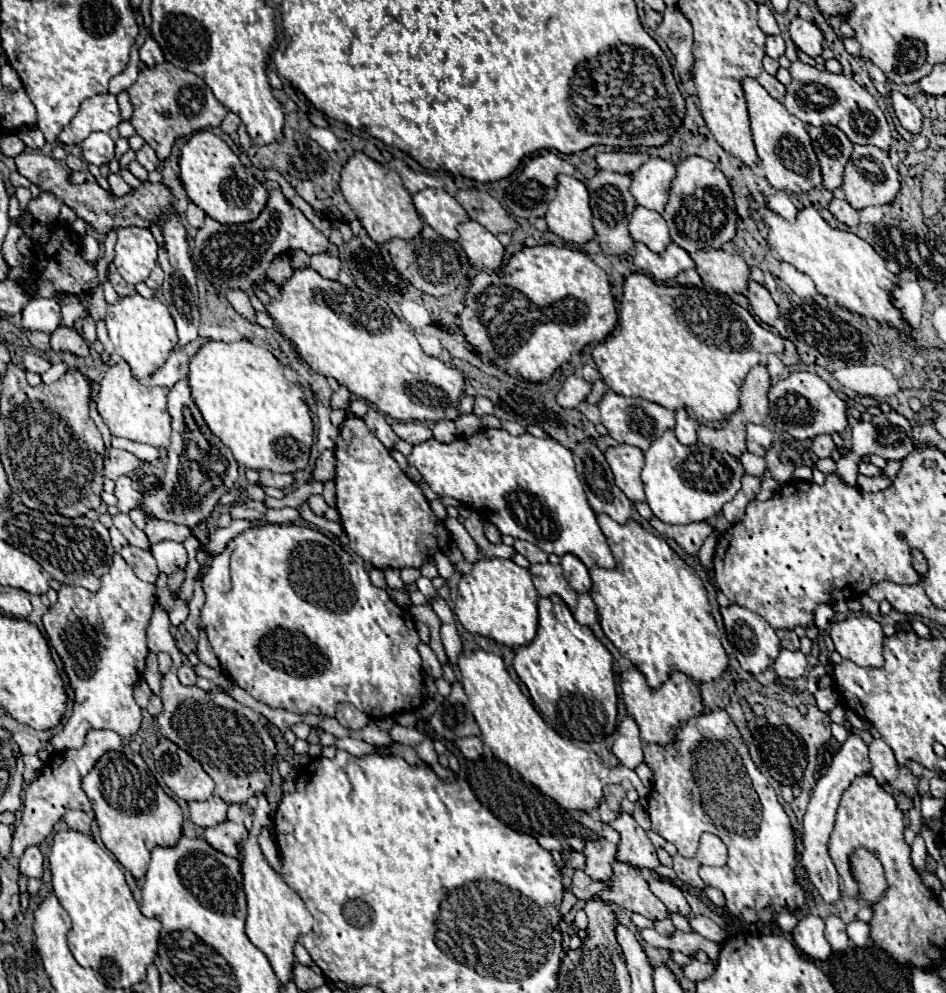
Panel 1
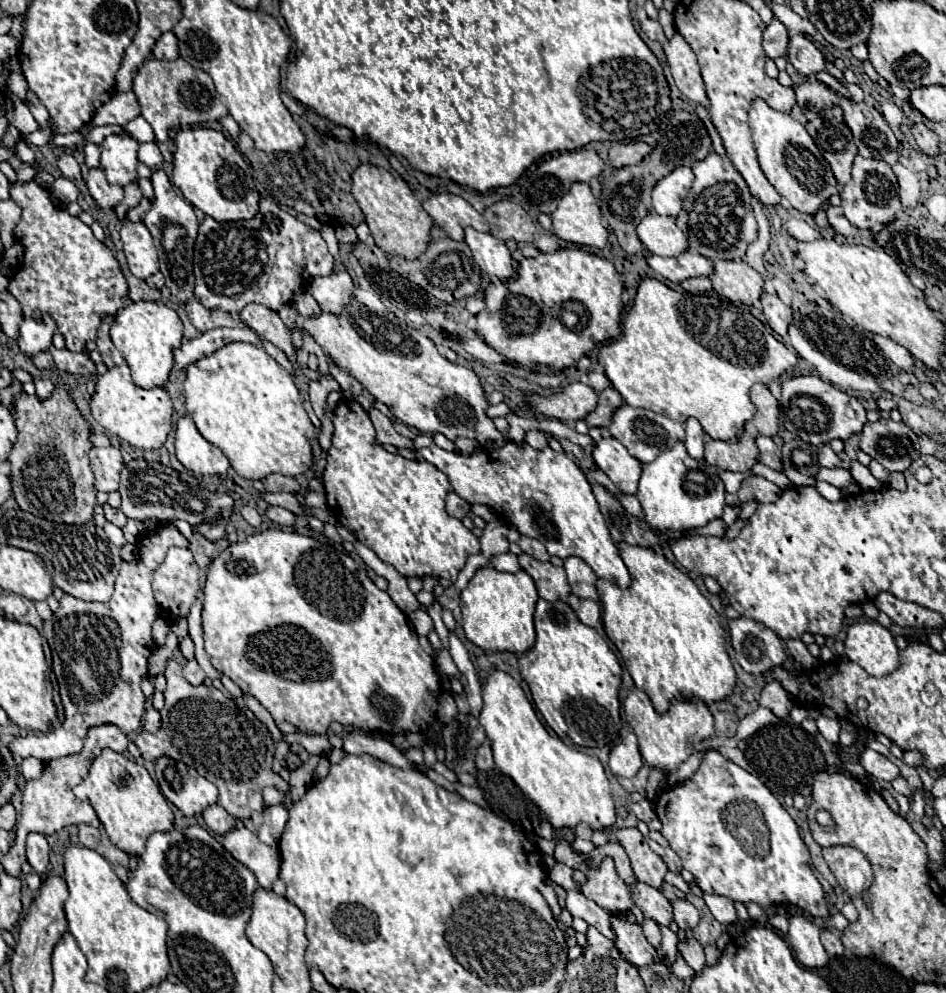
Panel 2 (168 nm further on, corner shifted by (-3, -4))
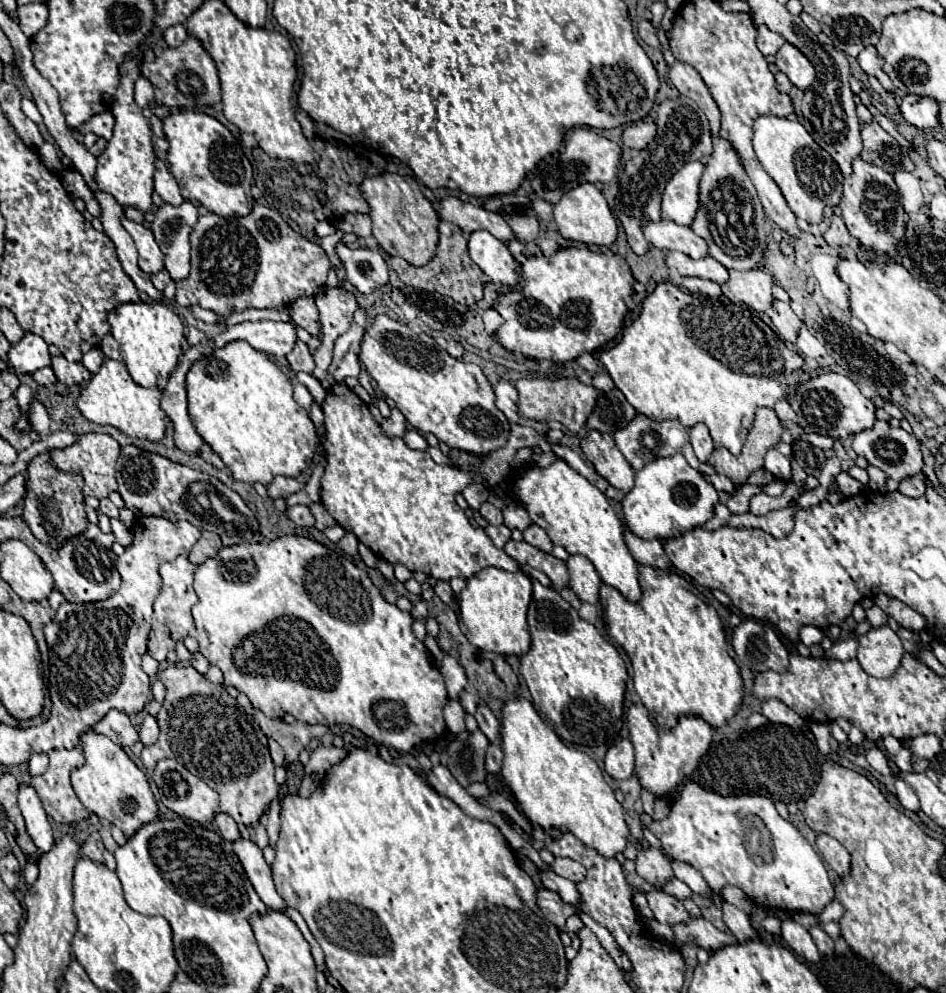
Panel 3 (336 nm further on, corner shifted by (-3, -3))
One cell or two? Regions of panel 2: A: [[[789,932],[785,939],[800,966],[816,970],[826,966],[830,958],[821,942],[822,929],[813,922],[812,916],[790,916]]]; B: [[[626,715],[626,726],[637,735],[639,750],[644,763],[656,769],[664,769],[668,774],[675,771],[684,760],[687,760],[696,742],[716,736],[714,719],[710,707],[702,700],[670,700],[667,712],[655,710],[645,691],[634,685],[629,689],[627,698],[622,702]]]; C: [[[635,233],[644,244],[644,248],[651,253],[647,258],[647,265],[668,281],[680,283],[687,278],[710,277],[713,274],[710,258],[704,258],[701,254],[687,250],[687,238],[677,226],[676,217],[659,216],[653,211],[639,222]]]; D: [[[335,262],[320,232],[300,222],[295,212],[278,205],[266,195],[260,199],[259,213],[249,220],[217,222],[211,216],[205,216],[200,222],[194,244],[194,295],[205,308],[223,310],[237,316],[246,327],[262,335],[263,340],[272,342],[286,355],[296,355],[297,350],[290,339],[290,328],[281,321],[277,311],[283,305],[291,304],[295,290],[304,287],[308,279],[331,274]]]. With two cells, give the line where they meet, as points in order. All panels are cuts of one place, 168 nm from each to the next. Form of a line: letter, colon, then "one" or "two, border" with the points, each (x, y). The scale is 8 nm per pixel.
A: one
B: one
C: two, border (686, 250), (671, 256), (651, 253)
D: two, border (276, 311), (265, 305), (249, 302), (237, 315)

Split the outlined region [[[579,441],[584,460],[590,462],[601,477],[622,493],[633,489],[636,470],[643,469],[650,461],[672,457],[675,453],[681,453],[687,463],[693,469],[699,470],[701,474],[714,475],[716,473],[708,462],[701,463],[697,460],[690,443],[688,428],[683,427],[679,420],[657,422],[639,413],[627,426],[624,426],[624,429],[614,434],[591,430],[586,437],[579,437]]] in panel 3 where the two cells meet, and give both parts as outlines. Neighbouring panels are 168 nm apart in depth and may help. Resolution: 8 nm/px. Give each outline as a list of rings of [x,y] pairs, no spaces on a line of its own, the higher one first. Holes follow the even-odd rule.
[[[639,413],[631,422],[624,426],[624,429],[616,431],[612,434],[614,443],[619,448],[619,451],[629,462],[631,468],[640,470],[645,467],[650,461],[663,457],[672,457],[675,453],[681,453],[685,460],[693,469],[699,470],[701,474],[714,475],[716,473],[708,462],[701,463],[695,456],[693,446],[691,446],[688,428],[683,427],[679,420],[666,420],[657,422],[646,415]]]
[[[591,430],[586,437],[579,437],[579,441],[584,460],[590,462],[601,477],[622,493],[633,489],[636,470],[625,460],[612,434]]]

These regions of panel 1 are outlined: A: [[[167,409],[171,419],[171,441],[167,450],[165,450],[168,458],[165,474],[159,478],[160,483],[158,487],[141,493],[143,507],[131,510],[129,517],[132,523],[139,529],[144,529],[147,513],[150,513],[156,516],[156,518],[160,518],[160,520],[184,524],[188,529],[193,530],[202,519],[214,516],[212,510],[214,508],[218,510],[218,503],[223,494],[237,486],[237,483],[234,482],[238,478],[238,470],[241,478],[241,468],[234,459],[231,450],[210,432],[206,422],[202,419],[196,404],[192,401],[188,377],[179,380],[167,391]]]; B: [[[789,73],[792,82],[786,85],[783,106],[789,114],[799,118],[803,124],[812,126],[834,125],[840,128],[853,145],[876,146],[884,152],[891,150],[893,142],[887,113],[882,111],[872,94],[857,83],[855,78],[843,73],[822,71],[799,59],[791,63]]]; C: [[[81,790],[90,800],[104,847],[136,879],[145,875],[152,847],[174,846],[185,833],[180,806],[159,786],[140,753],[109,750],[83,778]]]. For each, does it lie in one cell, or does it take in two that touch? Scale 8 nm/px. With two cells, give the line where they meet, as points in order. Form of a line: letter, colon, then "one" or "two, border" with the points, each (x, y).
A: one
B: one
C: one

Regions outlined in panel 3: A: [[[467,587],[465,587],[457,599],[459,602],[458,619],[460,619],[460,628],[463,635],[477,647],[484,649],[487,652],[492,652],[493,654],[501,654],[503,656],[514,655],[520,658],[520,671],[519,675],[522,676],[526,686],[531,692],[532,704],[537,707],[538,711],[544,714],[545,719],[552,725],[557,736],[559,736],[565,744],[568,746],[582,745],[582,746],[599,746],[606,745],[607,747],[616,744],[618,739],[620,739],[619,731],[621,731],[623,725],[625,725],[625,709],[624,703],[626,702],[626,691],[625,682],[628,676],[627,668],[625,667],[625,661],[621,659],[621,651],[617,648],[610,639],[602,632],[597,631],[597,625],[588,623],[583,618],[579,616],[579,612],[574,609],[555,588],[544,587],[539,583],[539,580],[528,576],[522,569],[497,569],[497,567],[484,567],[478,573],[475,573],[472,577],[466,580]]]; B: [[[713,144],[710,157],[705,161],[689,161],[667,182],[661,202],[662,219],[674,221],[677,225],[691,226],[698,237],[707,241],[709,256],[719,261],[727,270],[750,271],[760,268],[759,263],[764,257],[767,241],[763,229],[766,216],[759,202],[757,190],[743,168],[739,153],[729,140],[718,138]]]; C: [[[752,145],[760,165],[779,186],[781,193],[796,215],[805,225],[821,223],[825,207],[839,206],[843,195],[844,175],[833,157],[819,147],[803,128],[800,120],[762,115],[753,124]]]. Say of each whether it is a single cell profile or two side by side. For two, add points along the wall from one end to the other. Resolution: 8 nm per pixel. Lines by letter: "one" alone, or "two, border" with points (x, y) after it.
A: two, border (530, 577), (531, 598), (526, 611), (530, 646), (520, 658)
B: two, border (705, 161), (699, 181), (699, 202), (694, 219), (690, 225)
C: one

